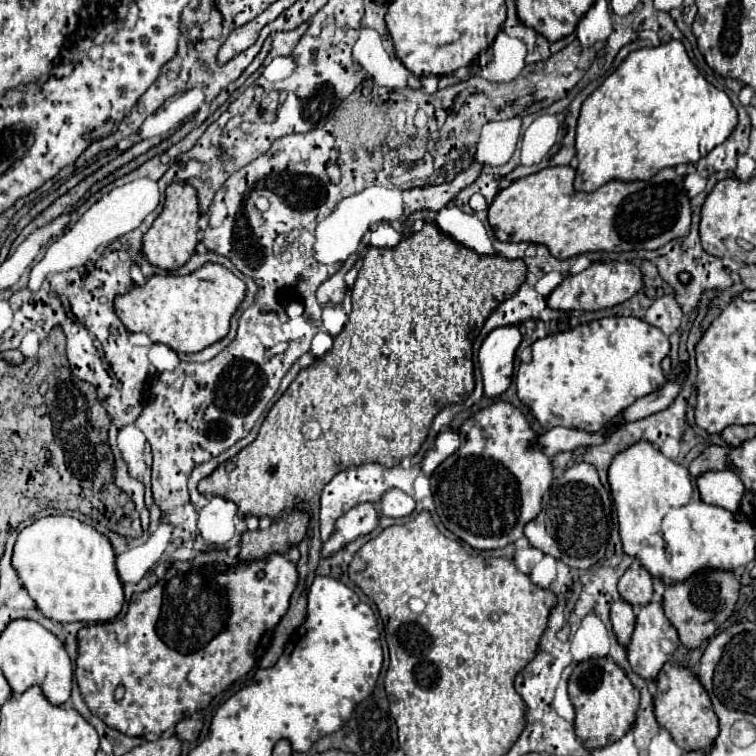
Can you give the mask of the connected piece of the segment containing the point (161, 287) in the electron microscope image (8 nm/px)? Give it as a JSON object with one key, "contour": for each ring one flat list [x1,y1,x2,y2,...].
{"contour":[[205,263,189,275,153,275,145,285,115,297,115,313,131,333,147,333,153,343,169,345,173,351,195,353,223,339,231,315,243,301,245,283,219,263]]}

